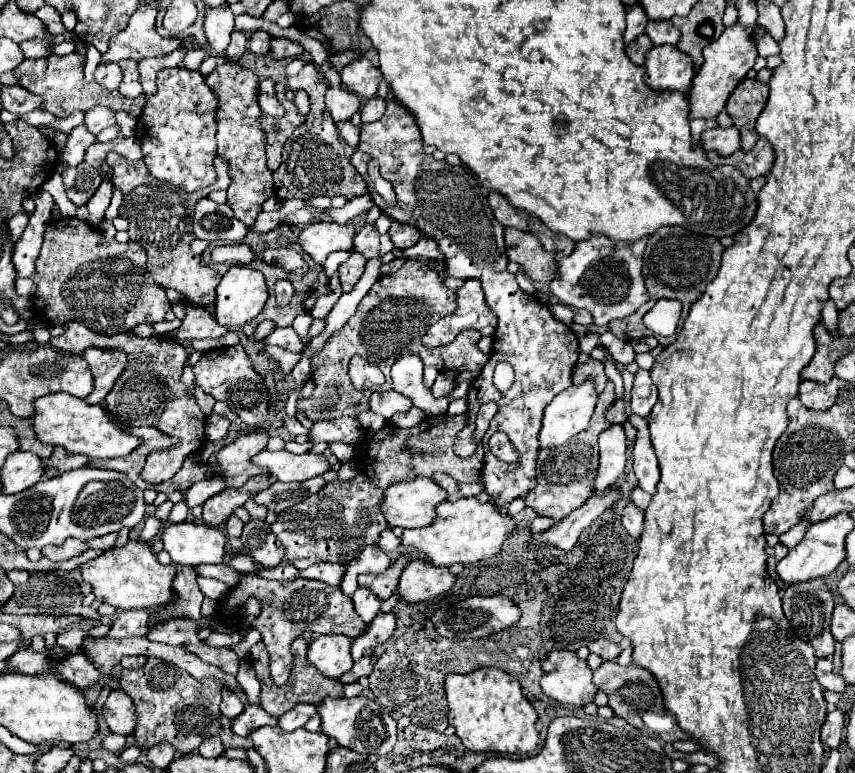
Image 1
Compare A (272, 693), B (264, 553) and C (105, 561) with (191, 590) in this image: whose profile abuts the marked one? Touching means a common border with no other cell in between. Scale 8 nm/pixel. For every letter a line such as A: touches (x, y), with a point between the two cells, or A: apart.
A: apart
B: apart
C: touches (174, 590)

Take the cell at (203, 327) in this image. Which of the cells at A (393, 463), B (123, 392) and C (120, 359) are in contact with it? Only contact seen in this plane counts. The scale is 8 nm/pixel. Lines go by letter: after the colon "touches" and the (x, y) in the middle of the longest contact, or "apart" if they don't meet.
A: apart
B: touches (174, 339)
C: apart

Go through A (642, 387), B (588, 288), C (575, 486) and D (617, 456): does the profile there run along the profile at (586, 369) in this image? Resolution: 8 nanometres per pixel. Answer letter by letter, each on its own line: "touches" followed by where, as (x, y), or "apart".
A: apart
B: apart
C: touches (605, 386)
D: apart

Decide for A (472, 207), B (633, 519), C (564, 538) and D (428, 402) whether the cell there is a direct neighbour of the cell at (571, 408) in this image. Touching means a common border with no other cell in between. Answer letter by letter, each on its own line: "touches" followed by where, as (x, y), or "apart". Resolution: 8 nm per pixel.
A: touches (543, 412)
B: apart
C: apart
D: apart

